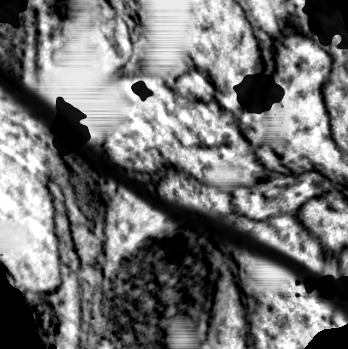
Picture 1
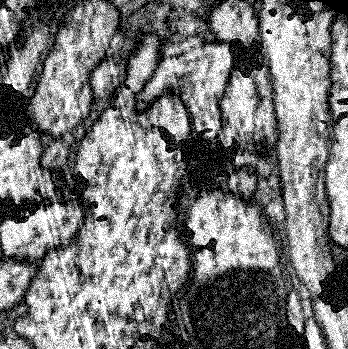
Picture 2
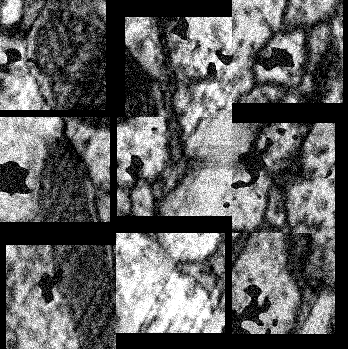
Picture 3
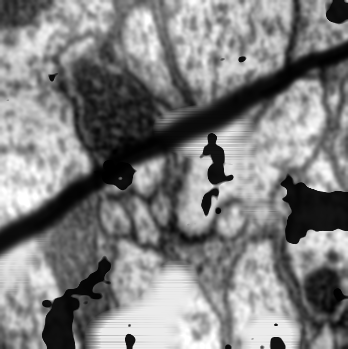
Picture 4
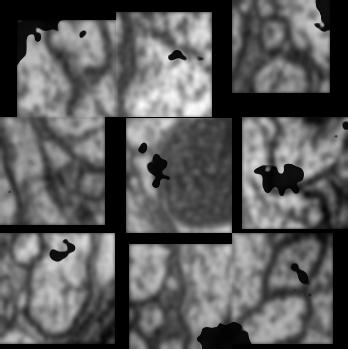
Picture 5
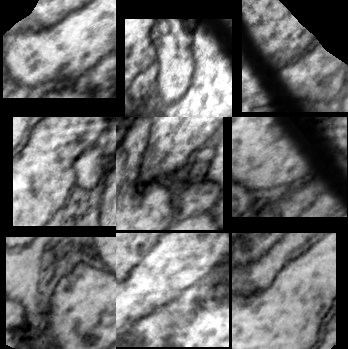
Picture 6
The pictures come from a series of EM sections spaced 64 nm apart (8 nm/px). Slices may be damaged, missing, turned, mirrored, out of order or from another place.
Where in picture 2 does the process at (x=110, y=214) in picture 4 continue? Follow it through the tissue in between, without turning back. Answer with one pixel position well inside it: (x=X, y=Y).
(x=242, y=182)

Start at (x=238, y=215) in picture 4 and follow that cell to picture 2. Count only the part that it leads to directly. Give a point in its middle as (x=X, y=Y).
(x=105, y=81)

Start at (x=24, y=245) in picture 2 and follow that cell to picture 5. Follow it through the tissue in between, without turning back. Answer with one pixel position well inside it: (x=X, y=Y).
(x=281, y=318)

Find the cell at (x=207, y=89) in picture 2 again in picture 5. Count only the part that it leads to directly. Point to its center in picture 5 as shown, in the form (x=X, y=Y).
(x=303, y=150)

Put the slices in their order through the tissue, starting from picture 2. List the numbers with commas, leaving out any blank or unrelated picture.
2, 5, 6, 1, 3, 4

